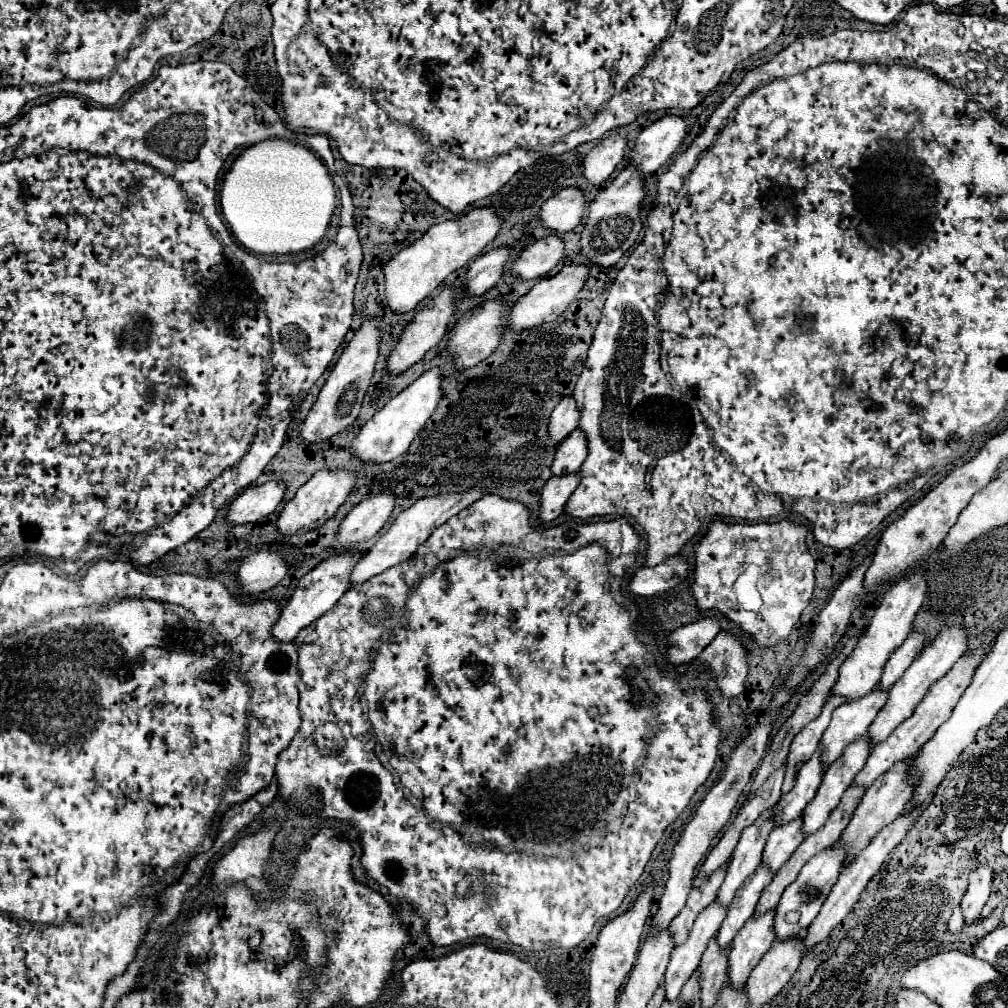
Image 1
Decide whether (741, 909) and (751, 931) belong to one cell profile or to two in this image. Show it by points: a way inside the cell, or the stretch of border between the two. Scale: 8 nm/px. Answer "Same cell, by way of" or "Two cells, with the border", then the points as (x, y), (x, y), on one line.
Two cells, with the border (729, 949), (736, 934), (753, 917)

